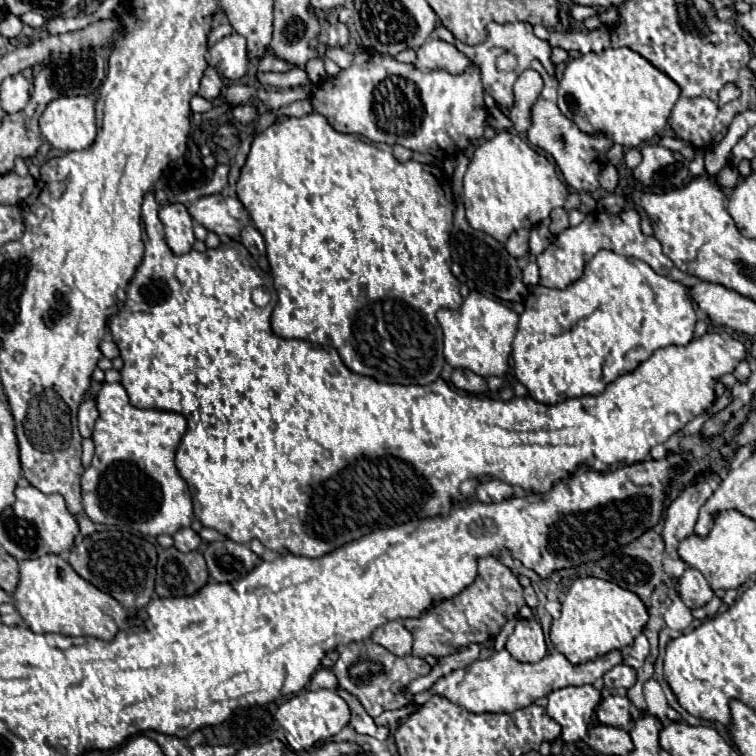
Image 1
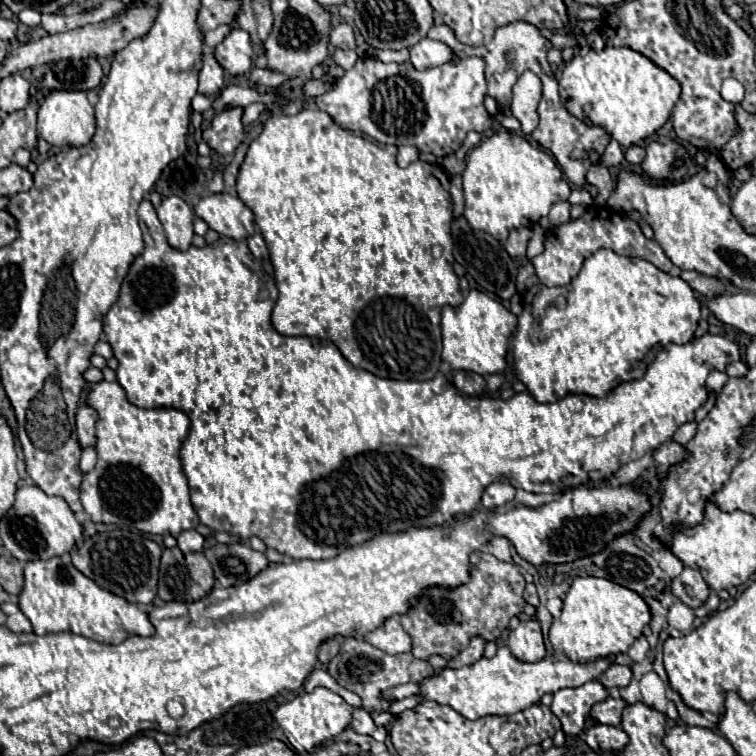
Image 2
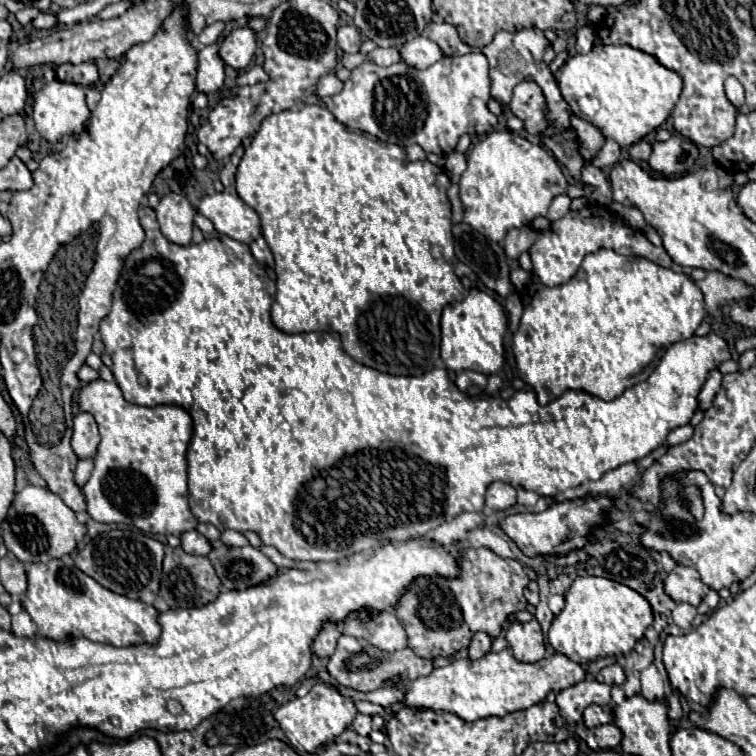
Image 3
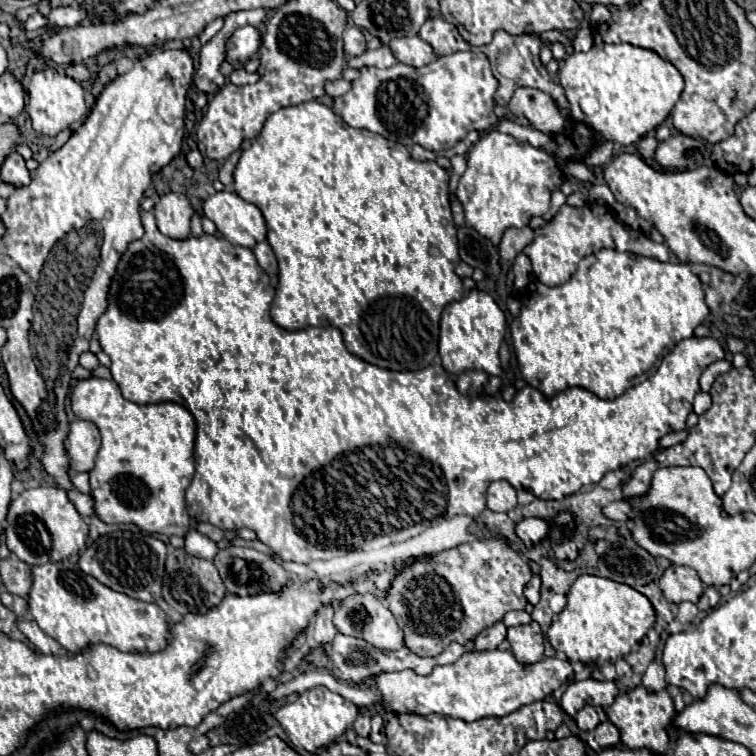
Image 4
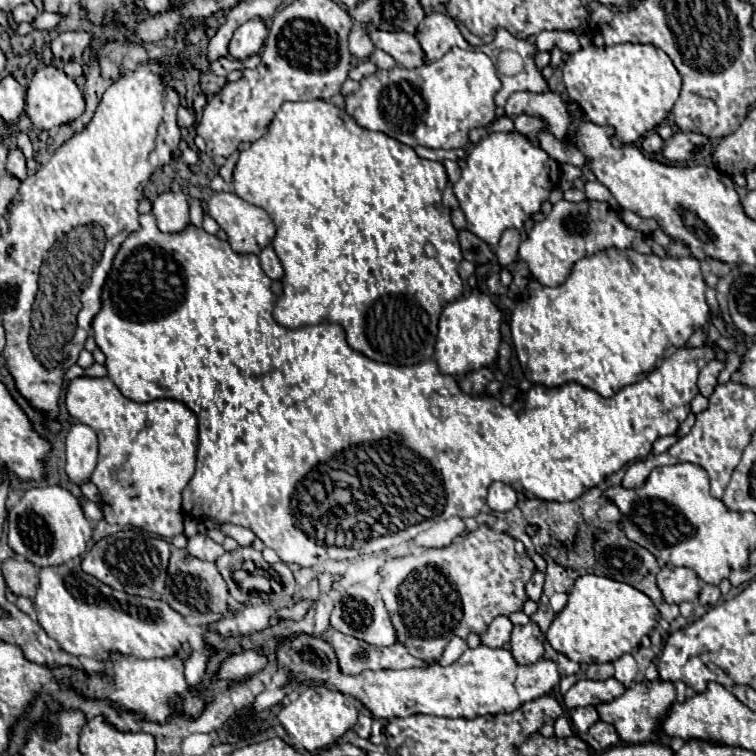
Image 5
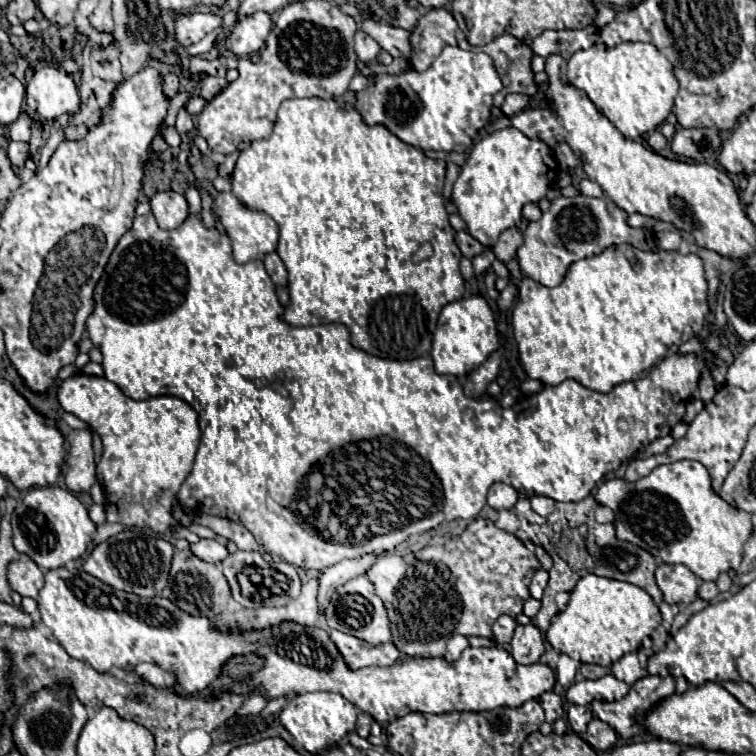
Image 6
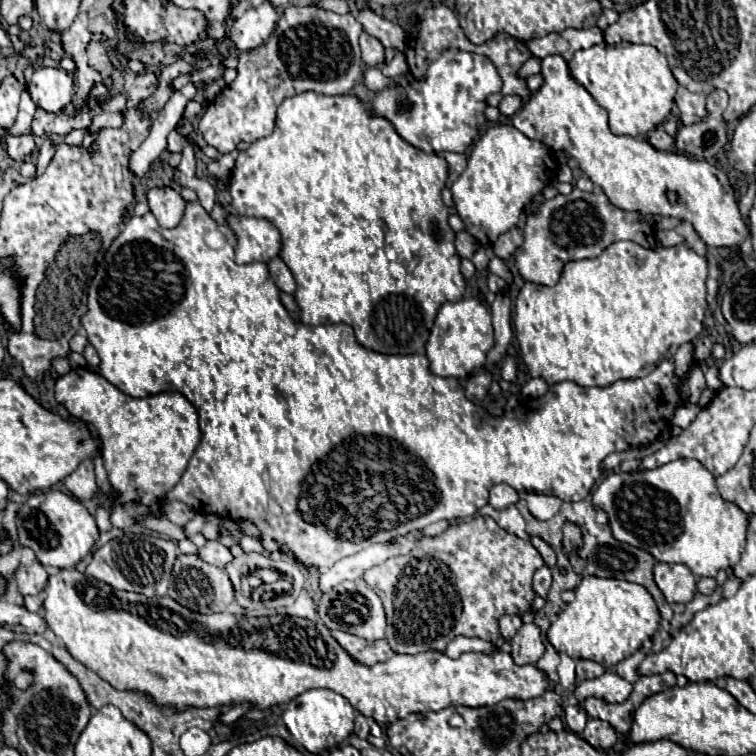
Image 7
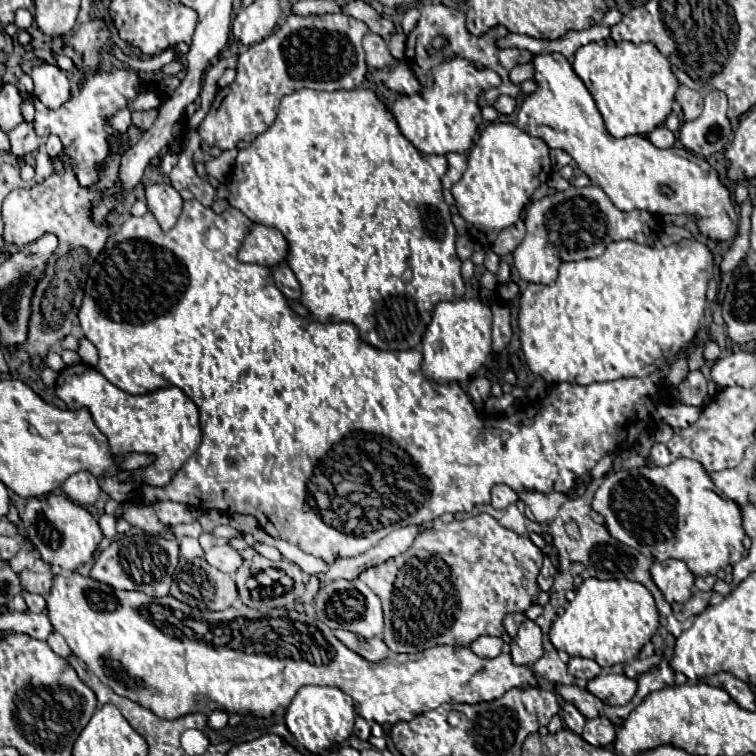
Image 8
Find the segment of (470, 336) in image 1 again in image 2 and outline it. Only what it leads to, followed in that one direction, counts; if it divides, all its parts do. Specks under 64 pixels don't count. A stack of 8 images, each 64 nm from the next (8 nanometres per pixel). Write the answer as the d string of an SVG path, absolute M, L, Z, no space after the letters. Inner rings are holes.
M470 290L460 306L442 308L442 360L448 362L452 370L472 370L482 376L502 372L506 368L508 338L516 330L516 320L518 318L498 300L484 292Z

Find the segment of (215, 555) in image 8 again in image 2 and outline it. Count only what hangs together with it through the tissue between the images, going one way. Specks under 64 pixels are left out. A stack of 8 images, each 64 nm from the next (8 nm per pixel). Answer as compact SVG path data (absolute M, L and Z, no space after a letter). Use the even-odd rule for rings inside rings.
M184 530L178 534L178 548L182 552L202 552L204 550L204 542L206 538L202 534L198 534L196 530Z

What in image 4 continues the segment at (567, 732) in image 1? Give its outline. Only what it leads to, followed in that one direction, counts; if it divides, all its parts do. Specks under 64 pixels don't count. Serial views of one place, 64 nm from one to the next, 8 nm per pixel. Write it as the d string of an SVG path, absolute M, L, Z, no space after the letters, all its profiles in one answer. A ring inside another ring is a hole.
M594 678L582 680L582 682L574 682L568 686L568 690L564 692L564 696L560 698L560 706L564 708L566 714L576 716L576 712L580 708L584 708L586 704L592 706L608 706L612 704L612 700L618 696L618 686L616 682L598 682Z

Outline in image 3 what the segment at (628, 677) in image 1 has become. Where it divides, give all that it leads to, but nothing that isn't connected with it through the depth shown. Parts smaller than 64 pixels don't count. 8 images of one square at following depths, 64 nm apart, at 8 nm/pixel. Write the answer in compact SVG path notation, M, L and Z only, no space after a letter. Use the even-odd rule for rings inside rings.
M612 664L612 666L602 668L596 675L596 679L606 684L622 684L626 680L626 676L618 664Z

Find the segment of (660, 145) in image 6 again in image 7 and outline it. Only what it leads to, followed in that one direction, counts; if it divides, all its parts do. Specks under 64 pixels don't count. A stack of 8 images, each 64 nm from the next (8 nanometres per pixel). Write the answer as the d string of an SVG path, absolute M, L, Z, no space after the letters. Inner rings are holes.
M656 128L648 134L648 142L656 148L656 150L670 150L674 146L674 138L668 136L664 132L664 128Z

